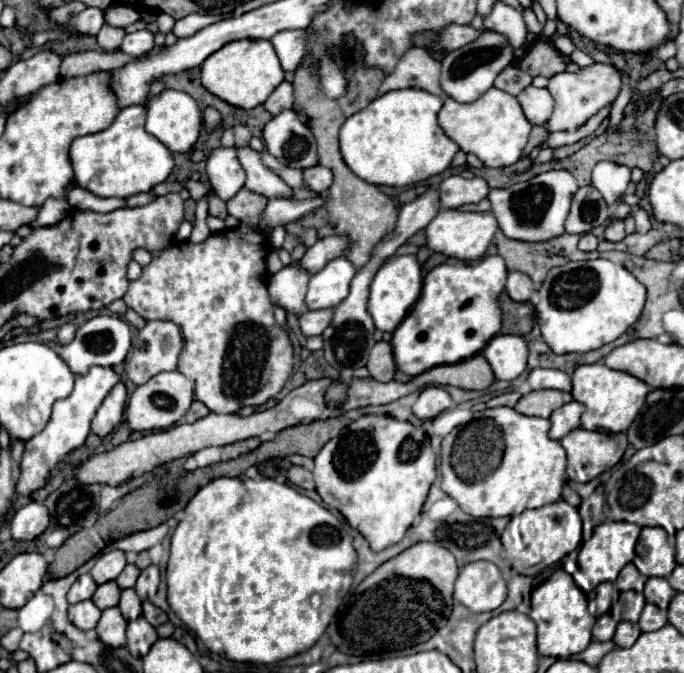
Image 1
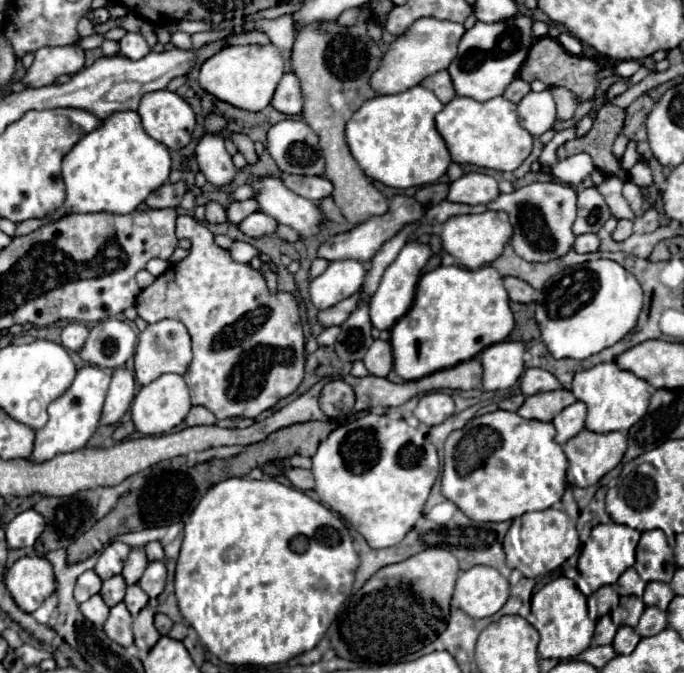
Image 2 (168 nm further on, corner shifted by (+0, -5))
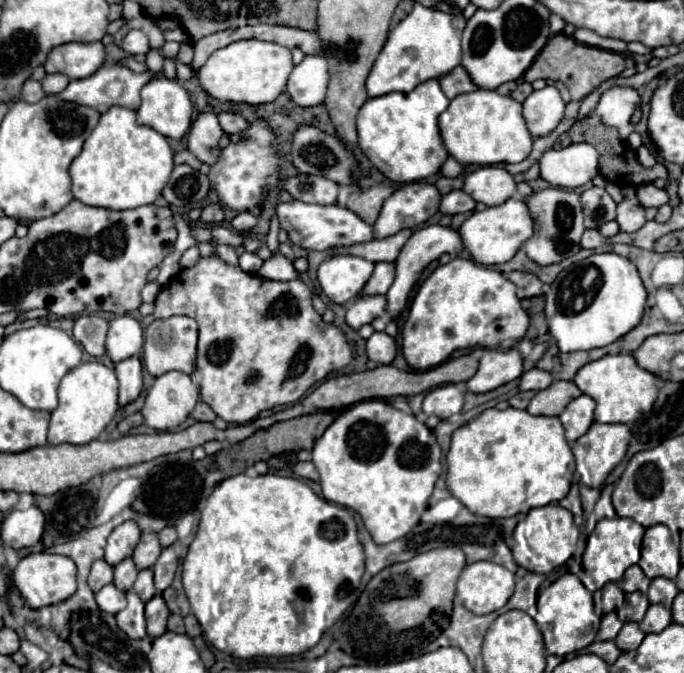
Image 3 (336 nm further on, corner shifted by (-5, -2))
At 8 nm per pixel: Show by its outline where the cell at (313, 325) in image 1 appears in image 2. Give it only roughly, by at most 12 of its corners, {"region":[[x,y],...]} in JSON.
{"region":[[360,293],[318,313],[324,327],[340,325],[348,319]]}

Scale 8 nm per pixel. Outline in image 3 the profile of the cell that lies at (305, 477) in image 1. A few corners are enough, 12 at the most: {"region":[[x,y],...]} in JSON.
{"region":[[297,462],[293,472],[307,480],[319,480],[313,462]]}

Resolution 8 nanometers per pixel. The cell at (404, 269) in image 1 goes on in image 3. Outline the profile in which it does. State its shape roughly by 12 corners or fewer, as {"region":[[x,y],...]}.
{"region":[[417,228],[387,292],[391,318],[405,308],[423,268],[463,250],[459,230]]}

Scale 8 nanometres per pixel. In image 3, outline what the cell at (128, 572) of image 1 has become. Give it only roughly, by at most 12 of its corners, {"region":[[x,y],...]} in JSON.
{"region":[[143,532],[133,552],[139,570],[151,568],[161,554],[155,532]]}

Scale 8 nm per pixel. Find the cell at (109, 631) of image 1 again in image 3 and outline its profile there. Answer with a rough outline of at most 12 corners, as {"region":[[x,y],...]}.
{"region":[[127,592],[117,624],[129,638],[145,638],[143,602]]}

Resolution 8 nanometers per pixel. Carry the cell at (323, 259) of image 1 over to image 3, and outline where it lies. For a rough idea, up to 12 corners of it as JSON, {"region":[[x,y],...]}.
{"region":[[403,184],[383,204],[375,238],[425,224],[439,210],[439,190]]}

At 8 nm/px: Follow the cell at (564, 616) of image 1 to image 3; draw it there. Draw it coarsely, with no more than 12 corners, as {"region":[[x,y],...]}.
{"region":[[563,574],[537,596],[547,652],[567,656],[595,640],[593,594]]}

